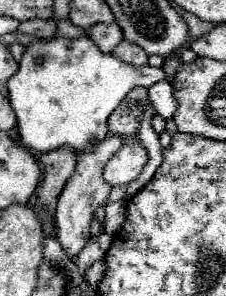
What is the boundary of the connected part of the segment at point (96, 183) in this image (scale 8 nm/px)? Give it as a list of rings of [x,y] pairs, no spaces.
[[[110,135],[102,141],[98,141],[94,151],[78,155],[76,173],[68,179],[68,183],[64,185],[64,189],[58,197],[58,205],[56,205],[56,227],[58,227],[58,231],[56,231],[56,235],[58,235],[58,241],[62,243],[62,247],[66,249],[66,253],[72,257],[76,257],[78,251],[88,243],[90,223],[94,219],[94,213],[98,207],[102,207],[108,201],[112,187],[102,179],[102,169],[104,169],[106,161],[110,159],[110,155],[114,155],[120,147],[122,147],[122,137]]]

